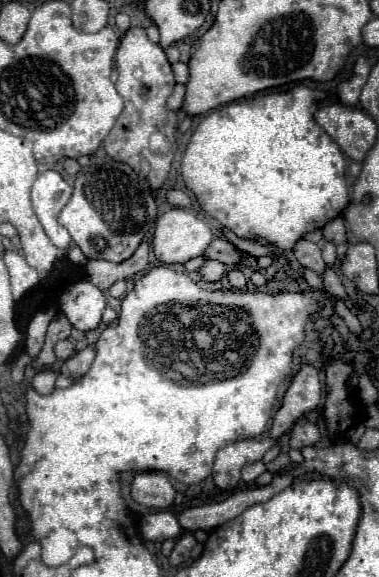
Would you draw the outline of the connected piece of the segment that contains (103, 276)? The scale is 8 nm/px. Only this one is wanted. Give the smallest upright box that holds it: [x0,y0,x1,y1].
[85,240,149,290]

